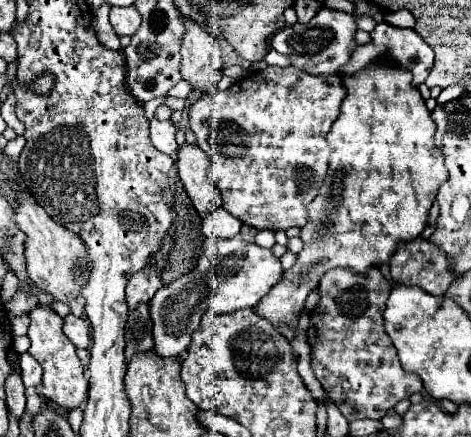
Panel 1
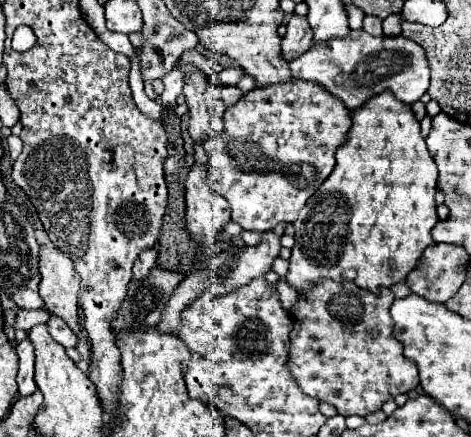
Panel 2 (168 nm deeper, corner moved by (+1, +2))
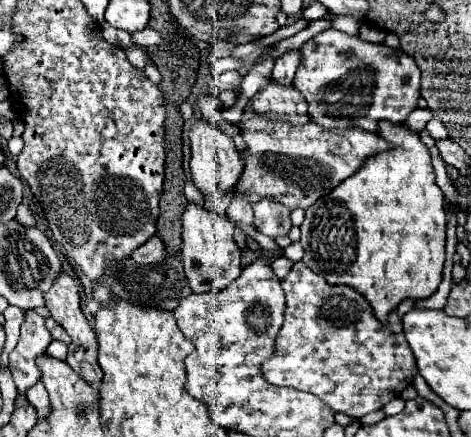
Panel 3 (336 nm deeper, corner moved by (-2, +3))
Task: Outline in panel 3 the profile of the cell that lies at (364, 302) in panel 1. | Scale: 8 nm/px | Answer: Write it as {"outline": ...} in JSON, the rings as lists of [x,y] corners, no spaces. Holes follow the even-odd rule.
{"outline":[[[302,261],[294,263],[286,279],[282,281],[282,289],[286,293],[286,311],[284,325],[278,335],[276,353],[272,359],[264,361],[264,377],[272,385],[294,387],[298,391],[306,391],[322,399],[330,409],[346,413],[350,417],[360,419],[362,415],[382,409],[394,397],[398,397],[408,385],[414,383],[414,375],[418,373],[416,359],[408,347],[404,337],[402,323],[396,311],[390,311],[388,323],[376,319],[366,297],[348,285],[330,285],[322,275],[316,275]]]}

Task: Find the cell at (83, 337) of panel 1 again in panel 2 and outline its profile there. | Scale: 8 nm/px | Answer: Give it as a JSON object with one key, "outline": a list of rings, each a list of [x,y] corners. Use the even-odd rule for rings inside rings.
{"outline":[[[51,316],[49,318],[47,330],[53,336],[53,340],[57,340],[65,348],[73,348],[77,344],[77,336],[71,332],[71,328],[59,316]]]}

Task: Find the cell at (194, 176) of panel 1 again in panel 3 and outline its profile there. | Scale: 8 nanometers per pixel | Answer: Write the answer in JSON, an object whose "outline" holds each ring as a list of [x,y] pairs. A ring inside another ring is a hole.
{"outline":[[[188,203],[182,215],[182,263],[188,277],[188,283],[194,293],[208,293],[228,287],[240,277],[240,251],[234,243],[234,223],[228,217],[218,217],[208,211],[204,205]]]}

